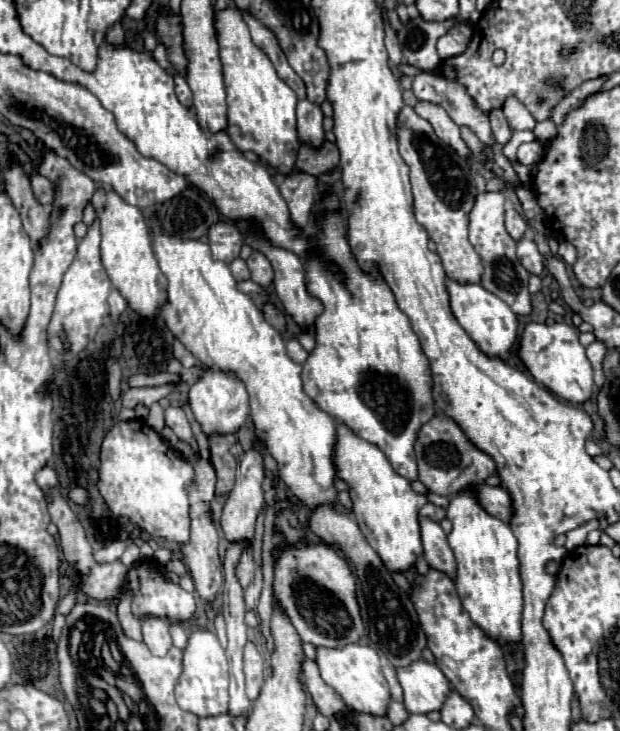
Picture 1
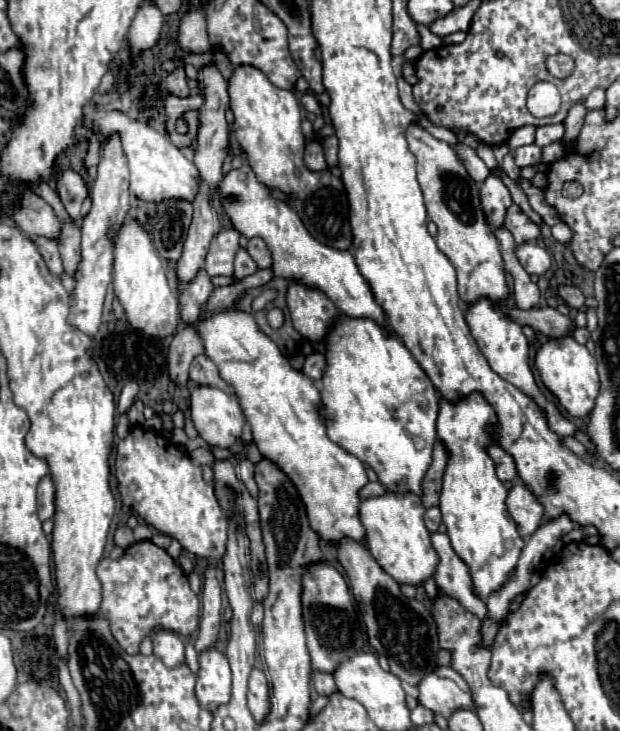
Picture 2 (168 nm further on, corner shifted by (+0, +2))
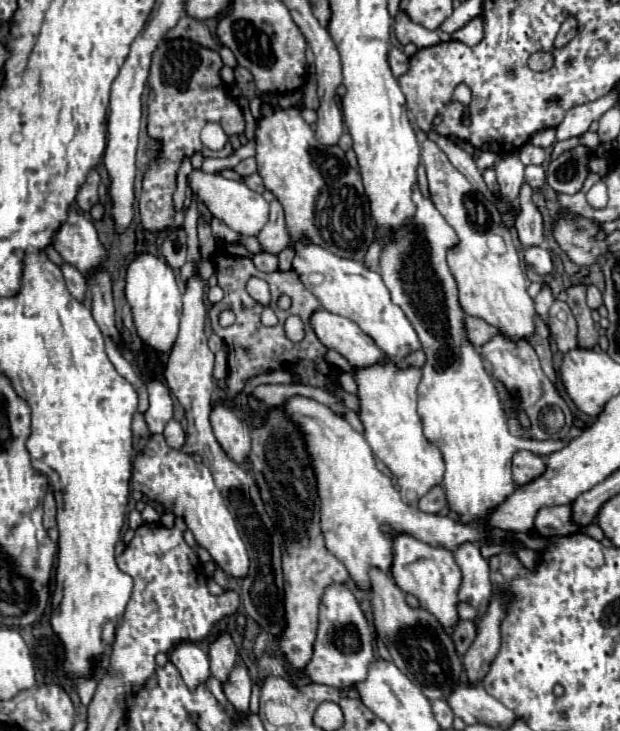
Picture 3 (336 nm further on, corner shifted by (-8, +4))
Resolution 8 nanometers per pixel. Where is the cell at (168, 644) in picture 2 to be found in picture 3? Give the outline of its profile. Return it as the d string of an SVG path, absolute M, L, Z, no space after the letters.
M179 642L169 652L169 660L177 666L189 688L195 688L209 676L209 658L195 642Z

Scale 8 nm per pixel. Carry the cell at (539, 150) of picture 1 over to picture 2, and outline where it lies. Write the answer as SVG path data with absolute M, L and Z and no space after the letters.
M529 144L529 146L521 146L515 150L515 164L519 168L523 166L533 166L541 160L541 148L537 144Z

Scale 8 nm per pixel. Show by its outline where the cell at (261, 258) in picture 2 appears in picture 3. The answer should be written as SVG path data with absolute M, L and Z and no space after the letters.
M277 200L271 202L269 222L259 232L257 240L261 244L261 250L267 252L267 254L279 254L281 250L287 248L287 244L289 244L289 232L287 232L287 226L285 226L283 208L281 208L281 204Z

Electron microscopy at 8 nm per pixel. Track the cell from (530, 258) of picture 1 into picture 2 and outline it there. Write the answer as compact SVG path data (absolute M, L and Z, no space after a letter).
M525 242L525 244L517 246L517 258L519 258L521 266L527 270L527 274L541 276L551 266L549 254L537 242Z

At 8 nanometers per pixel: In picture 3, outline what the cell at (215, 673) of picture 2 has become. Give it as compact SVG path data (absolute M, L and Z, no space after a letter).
M235 666L227 678L227 682L223 682L223 692L227 696L227 700L239 710L239 712L247 712L249 710L249 696L251 696L251 678L245 666Z

